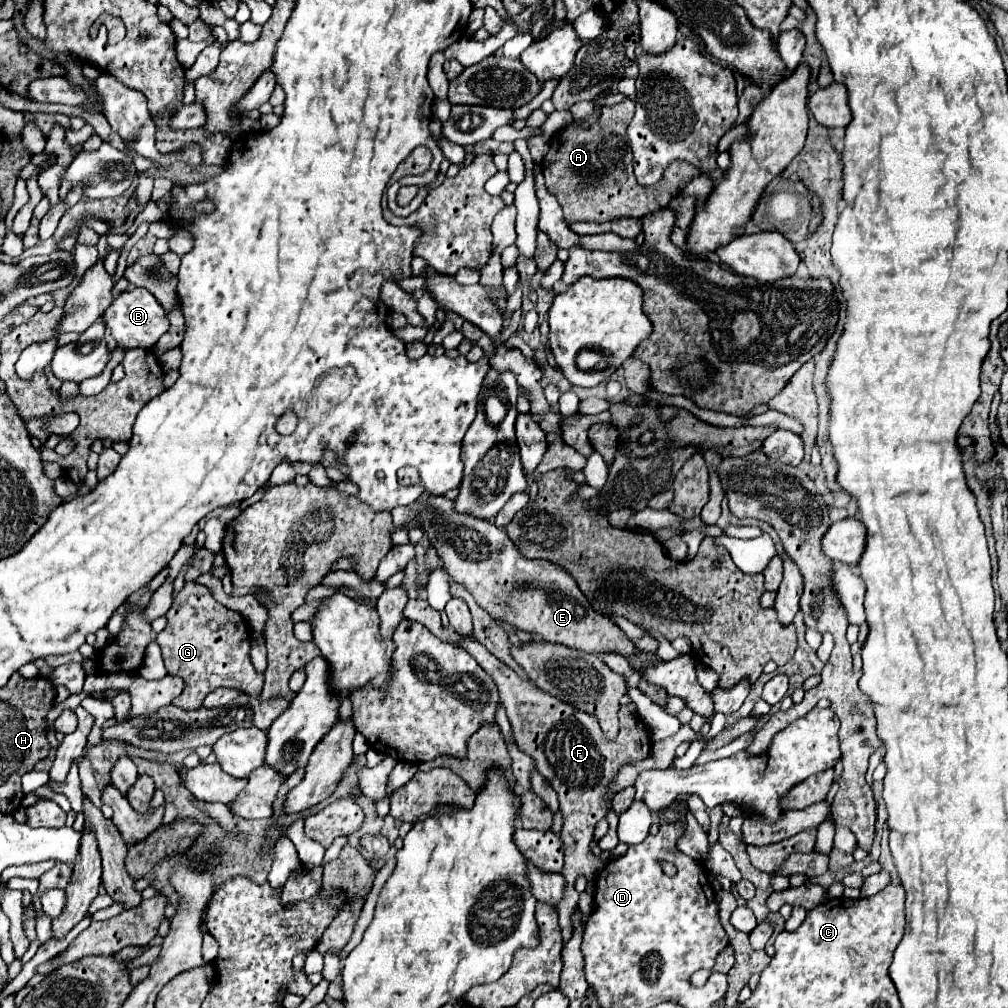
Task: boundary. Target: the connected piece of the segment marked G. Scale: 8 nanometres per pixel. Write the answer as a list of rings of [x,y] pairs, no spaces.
[[[186,581],[182,591],[174,597],[172,607],[166,613],[168,627],[156,635],[156,643],[162,649],[164,665],[170,675],[184,679],[186,687],[172,703],[182,709],[198,709],[204,697],[218,687],[234,687],[258,697],[264,687],[264,675],[256,673],[250,661],[250,627],[244,617],[222,603],[218,603],[208,587],[196,581]]]

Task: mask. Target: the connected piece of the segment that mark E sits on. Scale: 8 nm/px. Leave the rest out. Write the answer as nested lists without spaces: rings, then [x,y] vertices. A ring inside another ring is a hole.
[[[430,497],[426,503],[396,507],[392,511],[394,525],[402,527],[414,513],[420,515],[420,525],[436,545],[444,569],[456,583],[472,593],[476,603],[490,613],[494,621],[510,623],[520,631],[540,635],[544,641],[584,653],[606,655],[606,651],[618,651],[626,659],[642,653],[616,623],[592,609],[564,567],[550,561],[528,559],[514,547],[504,529],[498,529],[490,521],[456,513],[452,501],[446,497]]]

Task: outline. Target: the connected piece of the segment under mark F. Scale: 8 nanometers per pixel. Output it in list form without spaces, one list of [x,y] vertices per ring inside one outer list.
[[[426,599],[408,601],[404,607],[404,617],[410,621],[418,621],[426,625],[438,639],[464,647],[490,677],[498,685],[500,699],[506,707],[508,719],[512,723],[512,733],[518,747],[536,759],[536,769],[542,777],[548,779],[552,789],[558,793],[564,827],[560,839],[564,843],[564,871],[566,877],[566,895],[558,903],[560,927],[564,943],[570,941],[572,929],[572,915],[578,911],[578,891],[574,891],[574,881],[578,875],[586,875],[592,879],[604,867],[604,863],[590,853],[590,841],[594,837],[594,825],[600,819],[606,819],[608,811],[612,809],[612,797],[608,797],[608,785],[614,783],[622,765],[642,761],[650,755],[652,739],[646,723],[634,713],[634,705],[620,709],[620,733],[616,741],[608,741],[600,731],[596,717],[576,711],[572,705],[544,693],[542,689],[534,687],[534,683],[520,679],[508,665],[504,665],[498,657],[494,657],[480,641],[476,639],[462,639],[462,635],[454,635],[450,627],[440,623],[440,613],[434,611]]]

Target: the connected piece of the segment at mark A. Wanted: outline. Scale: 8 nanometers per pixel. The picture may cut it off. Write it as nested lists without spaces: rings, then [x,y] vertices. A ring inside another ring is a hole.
[[[624,97],[618,105],[602,107],[600,117],[592,127],[584,129],[572,125],[562,129],[550,141],[550,151],[540,167],[546,189],[558,199],[568,225],[576,221],[604,223],[618,217],[646,217],[654,211],[662,211],[686,187],[686,183],[690,183],[690,179],[700,175],[698,167],[678,160],[670,163],[658,185],[648,189],[636,183],[630,143],[626,139],[626,127],[632,121],[634,107],[634,99]]]

